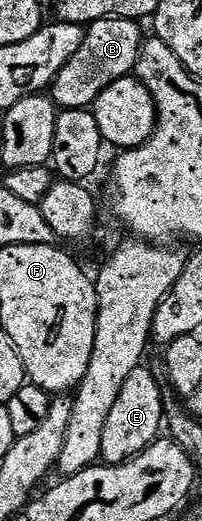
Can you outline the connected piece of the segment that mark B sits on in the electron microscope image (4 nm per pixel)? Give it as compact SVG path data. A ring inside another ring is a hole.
M104 18L88 25L80 50L72 54L72 62L68 62L54 79L52 99L59 109L90 108L96 97L112 86L112 82L131 75L142 49L142 28L139 21L120 18Z

